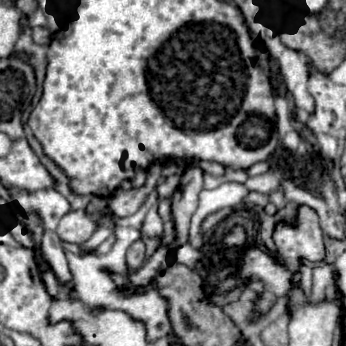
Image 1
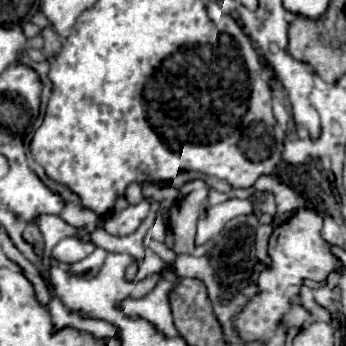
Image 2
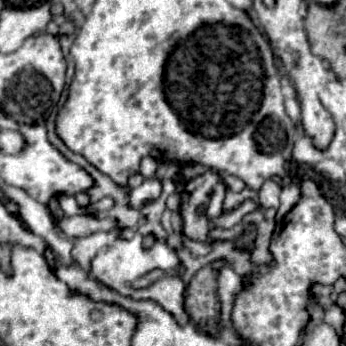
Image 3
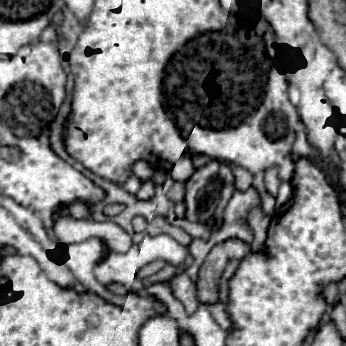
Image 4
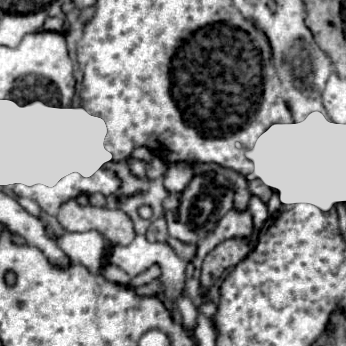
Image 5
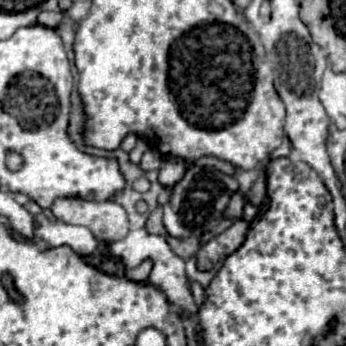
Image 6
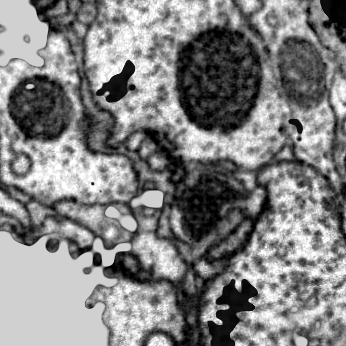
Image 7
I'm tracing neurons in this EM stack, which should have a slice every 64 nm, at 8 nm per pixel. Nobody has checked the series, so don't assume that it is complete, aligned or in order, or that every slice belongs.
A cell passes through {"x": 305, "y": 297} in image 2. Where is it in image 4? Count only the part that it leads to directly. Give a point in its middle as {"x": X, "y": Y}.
{"x": 339, "y": 315}

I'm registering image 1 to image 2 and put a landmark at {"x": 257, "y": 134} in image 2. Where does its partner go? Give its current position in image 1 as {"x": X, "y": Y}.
{"x": 256, "y": 122}

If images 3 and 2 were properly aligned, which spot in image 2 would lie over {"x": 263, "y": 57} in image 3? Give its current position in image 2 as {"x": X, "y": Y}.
{"x": 250, "y": 62}

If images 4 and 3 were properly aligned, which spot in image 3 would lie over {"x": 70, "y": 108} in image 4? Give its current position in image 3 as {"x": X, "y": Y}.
{"x": 74, "y": 99}

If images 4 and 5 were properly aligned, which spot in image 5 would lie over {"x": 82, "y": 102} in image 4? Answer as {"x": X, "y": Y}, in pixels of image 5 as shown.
{"x": 86, "y": 93}

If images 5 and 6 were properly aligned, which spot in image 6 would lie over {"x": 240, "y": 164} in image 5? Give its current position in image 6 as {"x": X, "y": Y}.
{"x": 234, "y": 159}

